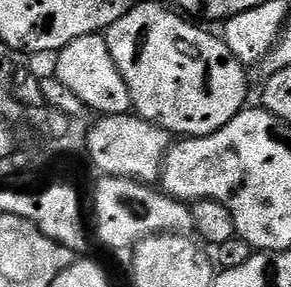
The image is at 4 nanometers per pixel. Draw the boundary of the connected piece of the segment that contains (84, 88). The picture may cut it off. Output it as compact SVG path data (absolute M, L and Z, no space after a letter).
M89 34L80 36L80 40L72 40L72 44L57 51L56 58L58 63L55 64L53 73L60 80L60 84L65 84L86 105L87 111L94 113L95 110L95 115L108 117L131 113L134 101L128 92L128 84L124 84L124 76L120 76L120 68L116 68L116 60L112 60L112 52L102 34Z

